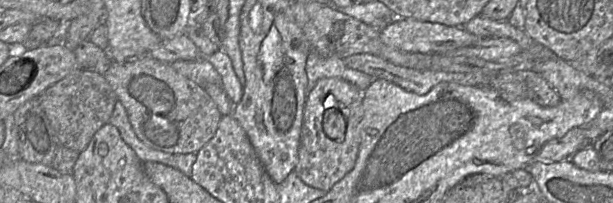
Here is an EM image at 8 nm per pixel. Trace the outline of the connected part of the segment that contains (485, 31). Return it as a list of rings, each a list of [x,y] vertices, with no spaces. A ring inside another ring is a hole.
[[[475,16],[462,26],[467,32],[478,37],[509,38],[516,41],[522,51],[529,49],[535,42],[523,28],[512,26],[507,20],[497,21],[483,16]]]

